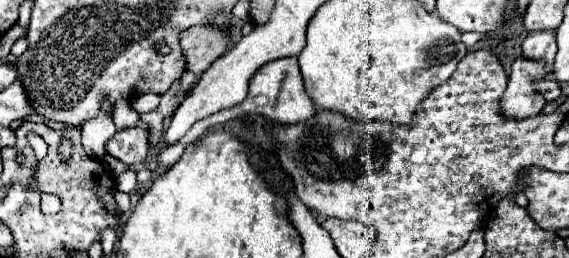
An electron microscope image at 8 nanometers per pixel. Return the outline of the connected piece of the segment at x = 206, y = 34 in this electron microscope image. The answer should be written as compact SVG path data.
M195 26L181 32L179 44L185 56L185 70L203 74L211 62L229 50L235 40L239 40L239 34L235 38L231 32L219 30L215 26Z

